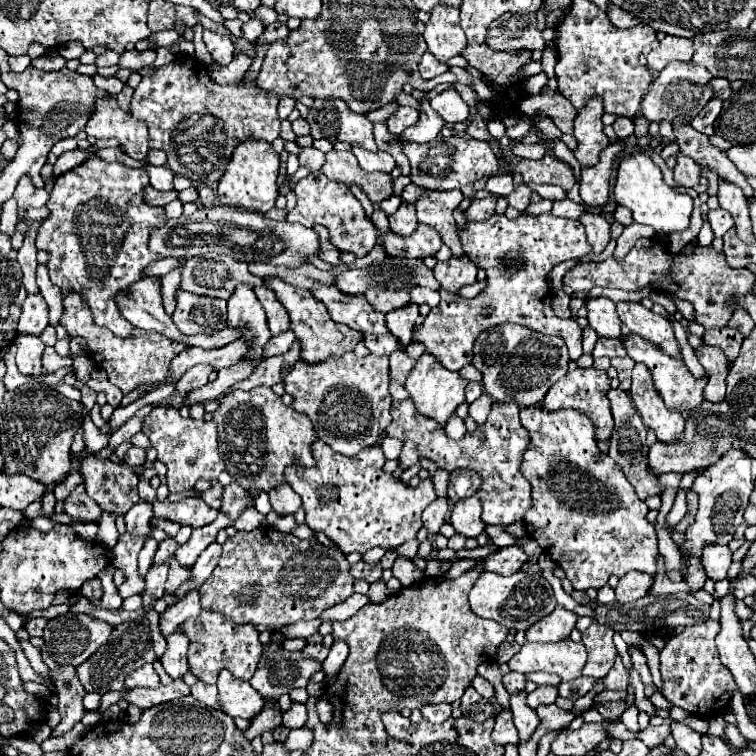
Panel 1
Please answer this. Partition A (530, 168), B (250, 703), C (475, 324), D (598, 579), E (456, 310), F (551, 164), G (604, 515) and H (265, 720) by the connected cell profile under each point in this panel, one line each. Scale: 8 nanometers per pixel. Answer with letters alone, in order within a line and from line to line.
A F
B
C E
D G
H

